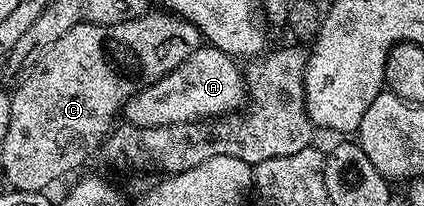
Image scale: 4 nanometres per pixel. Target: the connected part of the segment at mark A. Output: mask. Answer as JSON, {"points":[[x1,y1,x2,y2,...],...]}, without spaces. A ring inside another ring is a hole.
{"points":[[203,45,195,53,191,53,191,57,183,61,183,65,171,69,171,73,145,87,139,94,132,95,125,105,124,122,134,127,166,127,234,114,240,108,237,106,247,99,247,79,245,87,245,79,241,76,237,63,238,60,234,56,223,53,218,47]]}

